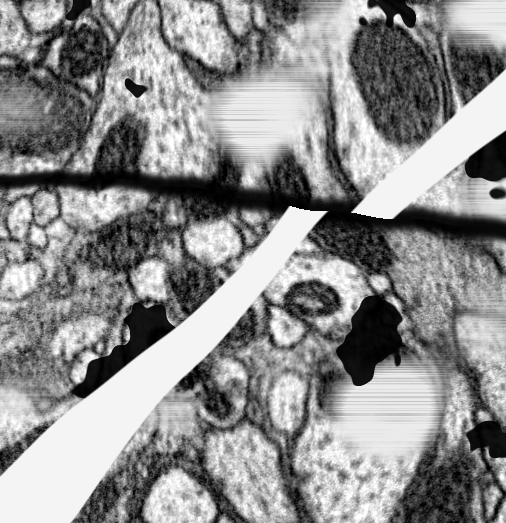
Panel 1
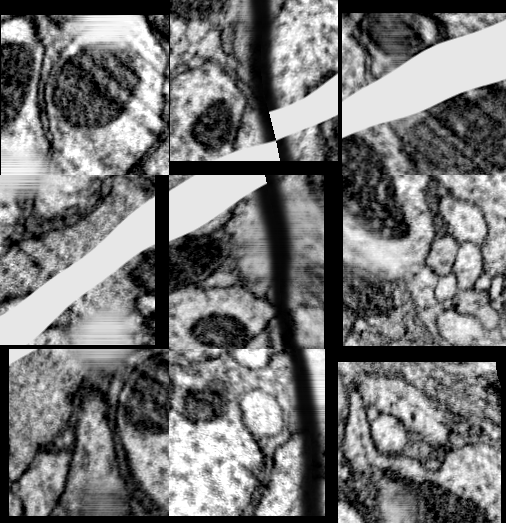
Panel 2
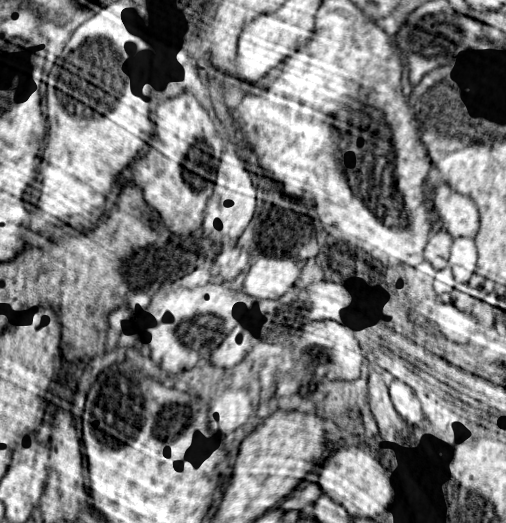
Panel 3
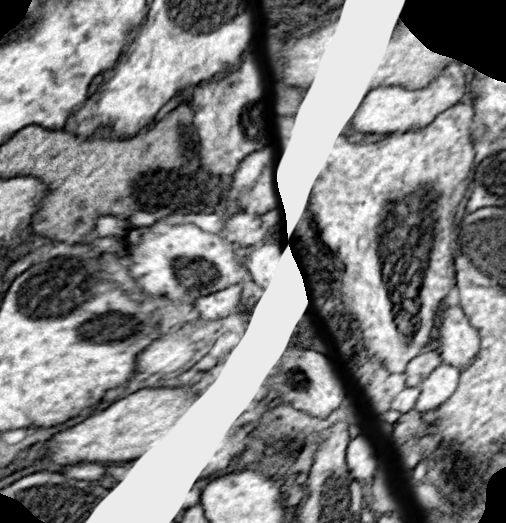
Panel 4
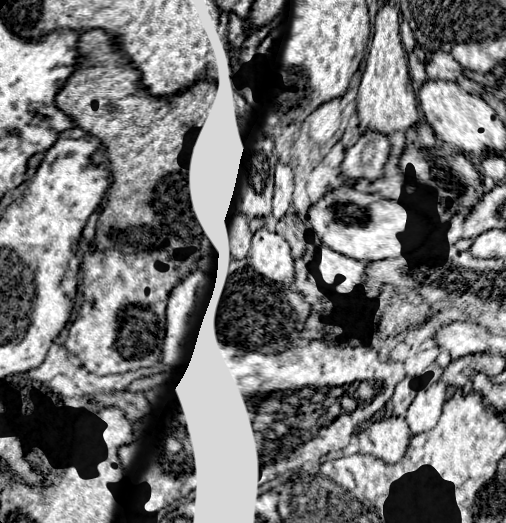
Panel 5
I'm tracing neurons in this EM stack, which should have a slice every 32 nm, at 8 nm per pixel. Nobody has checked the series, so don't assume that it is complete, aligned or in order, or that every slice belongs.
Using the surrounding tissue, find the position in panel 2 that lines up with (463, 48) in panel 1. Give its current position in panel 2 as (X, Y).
(20, 57)

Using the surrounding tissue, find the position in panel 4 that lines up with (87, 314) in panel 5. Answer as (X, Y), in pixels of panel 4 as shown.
(238, 75)

